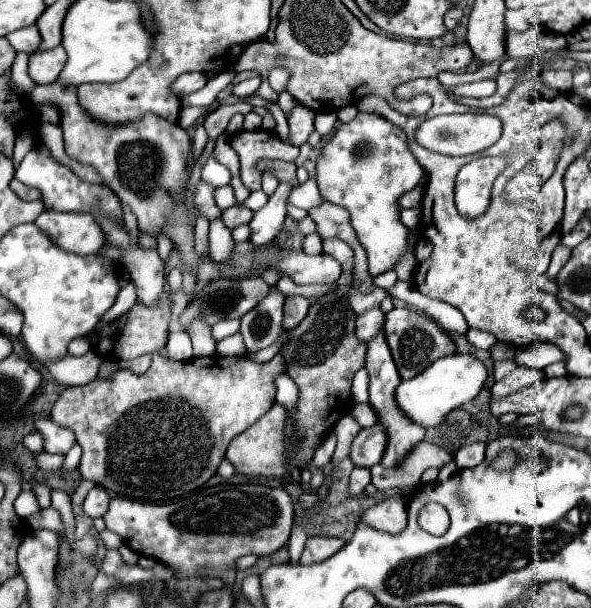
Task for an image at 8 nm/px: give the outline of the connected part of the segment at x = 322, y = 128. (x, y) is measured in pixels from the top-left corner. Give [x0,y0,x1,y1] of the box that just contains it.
[314,112,337,136]

